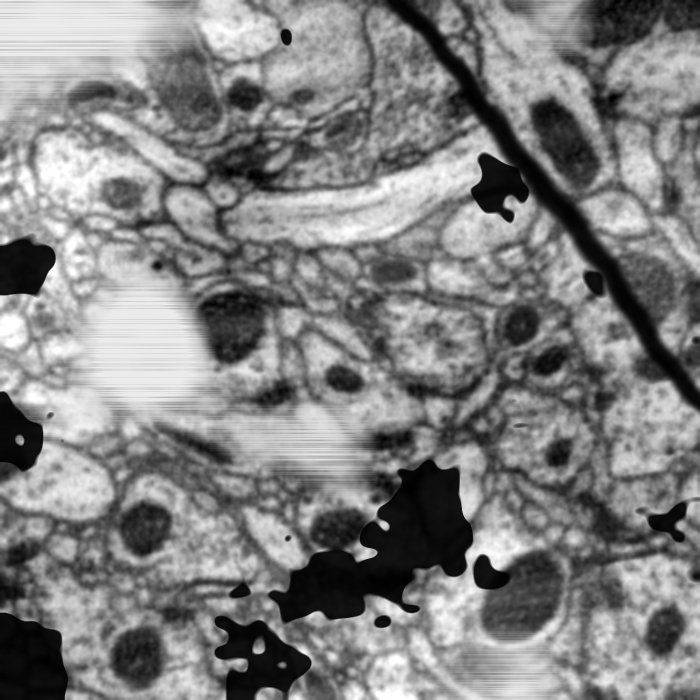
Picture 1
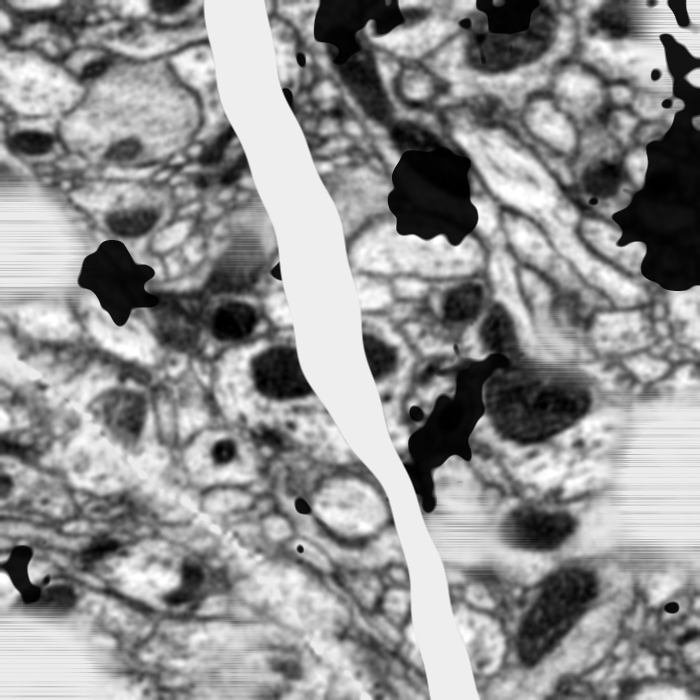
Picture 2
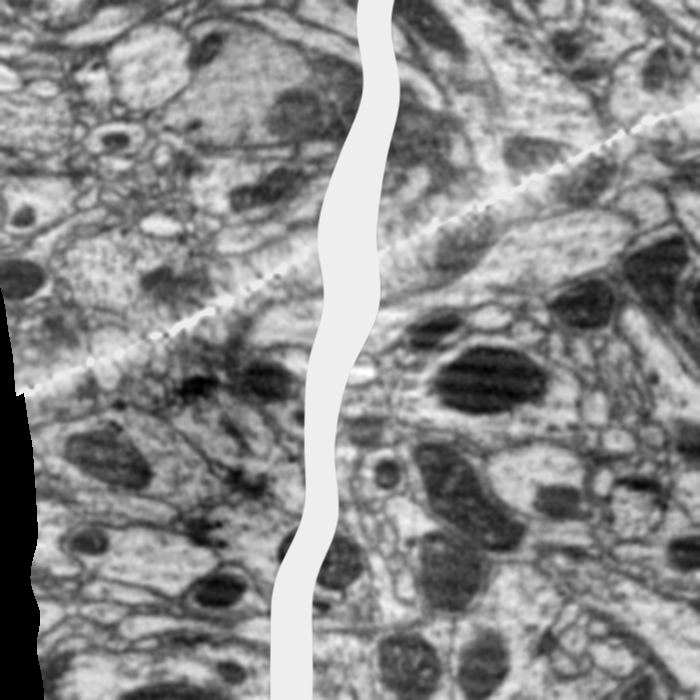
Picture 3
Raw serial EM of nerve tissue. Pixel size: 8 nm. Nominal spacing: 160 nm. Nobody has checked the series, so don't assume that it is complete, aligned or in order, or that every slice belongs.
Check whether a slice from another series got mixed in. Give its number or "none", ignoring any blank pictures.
none

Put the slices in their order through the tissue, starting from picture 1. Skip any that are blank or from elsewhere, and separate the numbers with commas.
1, 2, 3

